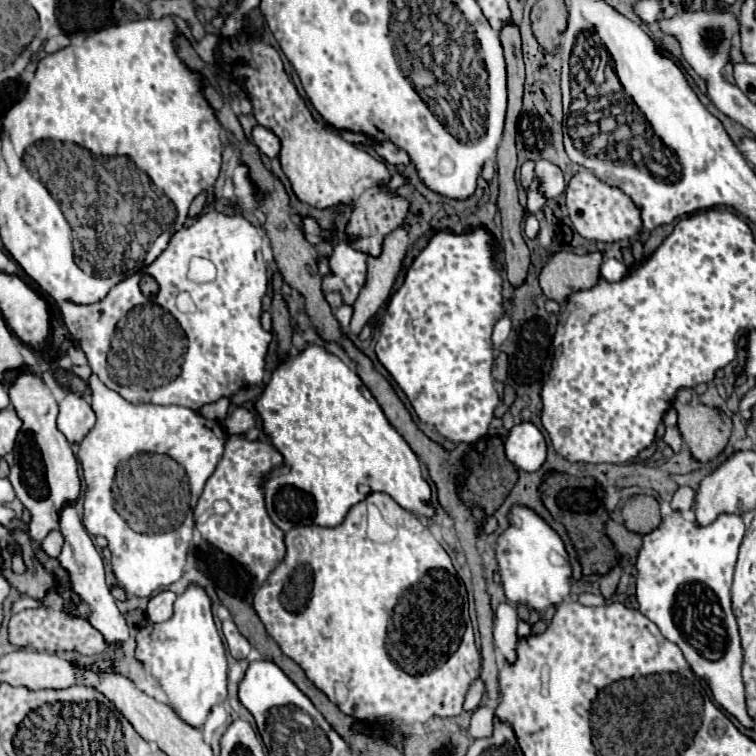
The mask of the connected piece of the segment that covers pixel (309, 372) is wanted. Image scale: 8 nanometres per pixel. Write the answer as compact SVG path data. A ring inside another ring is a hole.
M307 345L301 355L289 357L271 373L263 395L255 401L255 409L263 419L265 433L271 435L273 445L285 457L285 467L275 469L265 483L267 513L281 531L309 523L337 527L343 523L349 509L373 491L391 495L403 509L417 517L435 517L437 511L431 505L431 487L421 473L421 459L387 421L377 399L363 385L359 375L333 353L319 345Z

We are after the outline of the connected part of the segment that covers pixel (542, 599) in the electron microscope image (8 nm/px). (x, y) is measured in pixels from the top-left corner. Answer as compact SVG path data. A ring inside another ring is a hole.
M513 505L509 511L509 527L497 537L495 557L499 565L499 577L509 603L523 603L531 611L545 613L549 607L559 607L571 593L573 569L569 553L557 531L533 509L525 505Z

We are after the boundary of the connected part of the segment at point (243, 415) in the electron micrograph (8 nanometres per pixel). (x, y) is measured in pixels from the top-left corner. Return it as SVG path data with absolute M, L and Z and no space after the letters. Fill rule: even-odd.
M245 407L235 409L225 421L223 421L223 429L233 435L233 433L245 433L251 427L255 427L255 415L251 411L247 411Z

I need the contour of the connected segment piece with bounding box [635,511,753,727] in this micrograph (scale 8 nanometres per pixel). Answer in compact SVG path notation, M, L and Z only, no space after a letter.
M673 511L671 515L663 517L659 527L643 535L643 545L637 553L635 567L637 567L639 611L659 627L659 631L667 641L675 643L683 651L685 659L691 663L693 673L703 677L711 687L715 701L727 713L737 717L741 725L753 727L753 719L747 715L745 709L745 689L741 681L743 653L737 621L731 611L731 583L743 535L745 535L745 523L741 515L721 513L713 523L699 525L697 521L687 521L681 511Z

